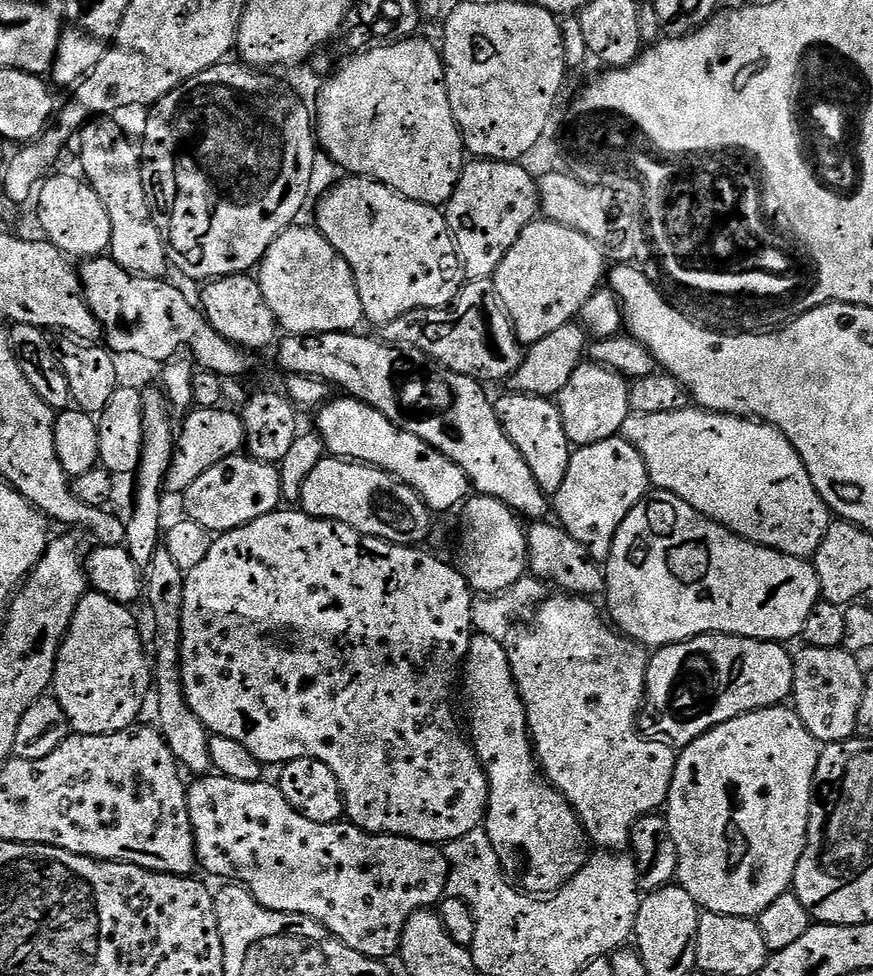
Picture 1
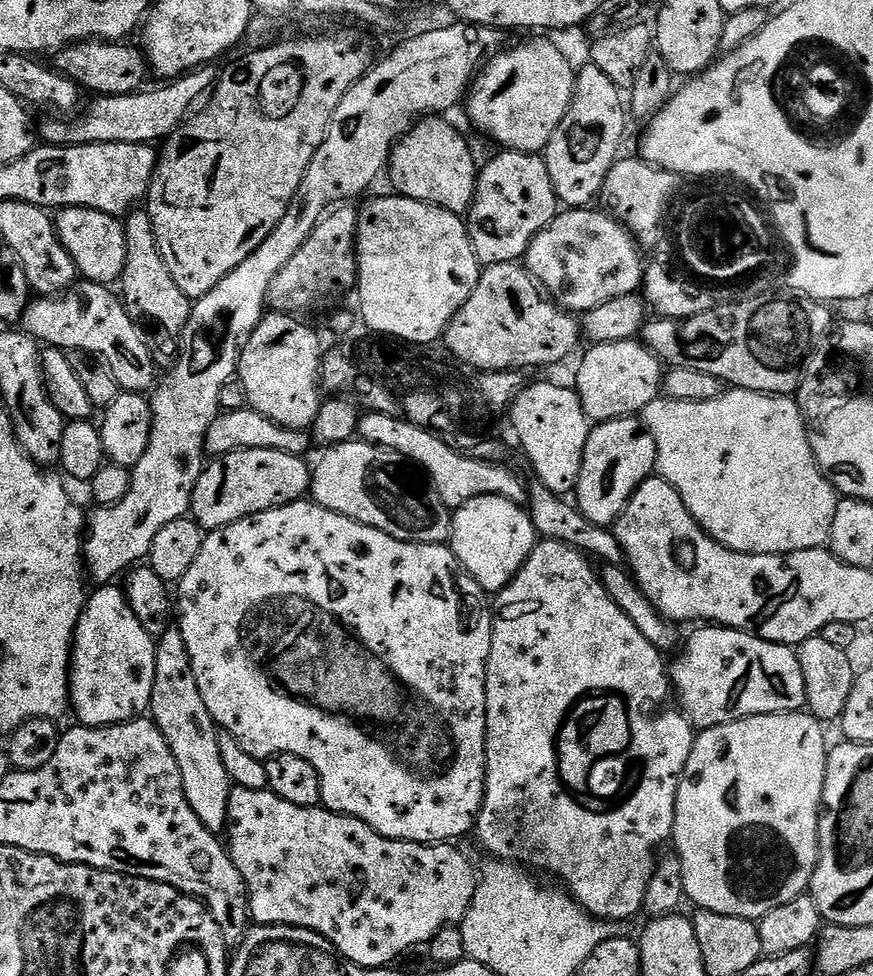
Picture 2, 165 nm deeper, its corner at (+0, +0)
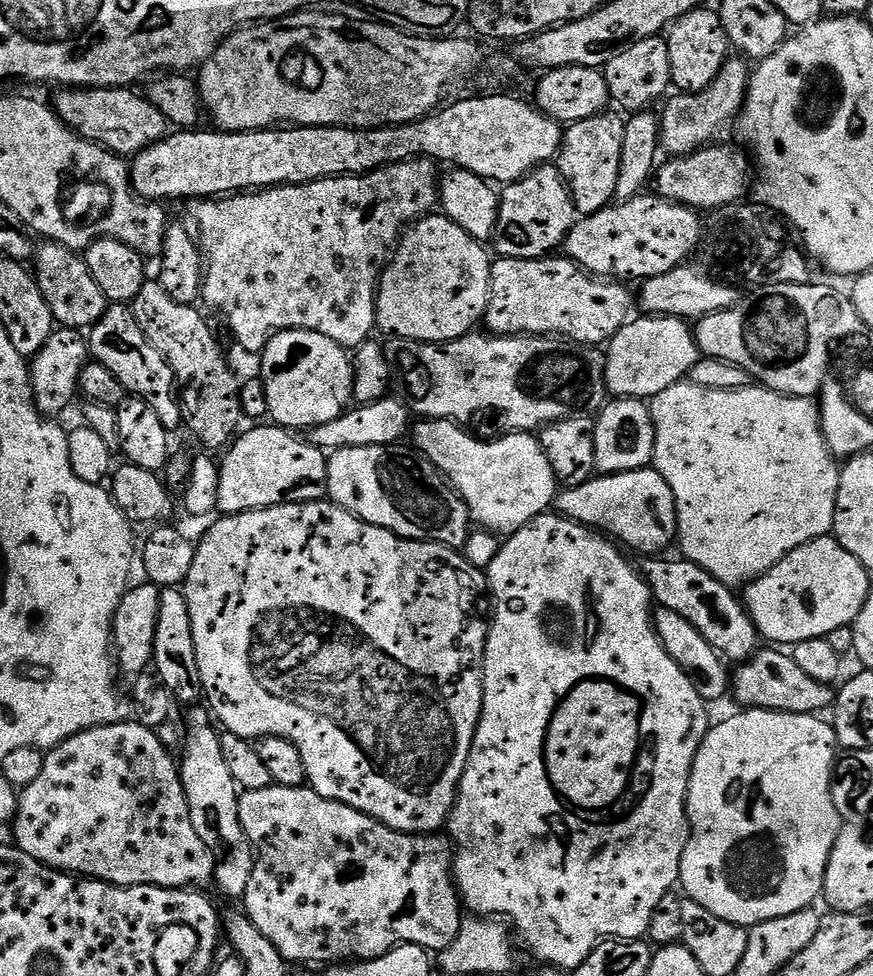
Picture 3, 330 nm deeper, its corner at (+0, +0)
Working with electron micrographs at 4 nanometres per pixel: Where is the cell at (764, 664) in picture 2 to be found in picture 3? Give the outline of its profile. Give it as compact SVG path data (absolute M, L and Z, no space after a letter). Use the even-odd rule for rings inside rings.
M772 650L776 652L757 651L756 655L751 656L749 660L743 661L739 665L740 668L735 669L734 675L730 680L730 692L736 700L745 709L749 708L767 708L773 712L797 712L798 714L820 714L825 710L831 709L834 704L834 692L829 685L814 682L814 678L808 677L804 671L798 666L798 662L794 662L791 655L784 650Z

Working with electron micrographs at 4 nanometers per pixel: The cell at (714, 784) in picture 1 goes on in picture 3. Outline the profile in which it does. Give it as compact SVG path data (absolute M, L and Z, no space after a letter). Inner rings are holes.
M749 708L740 710L737 716L724 720L721 724L713 723L696 755L692 767L692 777L688 783L688 826L690 835L688 845L684 847L684 857L680 867L679 887L684 888L683 895L698 902L710 914L718 914L726 922L751 926L761 924L770 918L782 918L794 914L803 908L811 908L821 899L824 879L830 862L830 854L836 845L836 836L840 832L840 816L832 801L834 769L838 763L838 745L836 729L827 719L816 714L798 714L797 712L773 712L767 708Z

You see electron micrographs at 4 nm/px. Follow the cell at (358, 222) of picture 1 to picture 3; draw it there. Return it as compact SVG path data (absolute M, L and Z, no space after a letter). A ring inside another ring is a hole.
M429 214L413 223L401 235L398 241L398 247L391 257L390 263L385 267L379 281L378 291L376 293L376 323L379 331L389 332L387 335L401 340L414 340L422 344L444 344L447 340L457 340L468 335L483 321L484 311L488 308L488 297L492 295L492 265L493 261L488 260L488 252L483 243L479 240L473 240L462 226L455 224L450 217L443 214Z

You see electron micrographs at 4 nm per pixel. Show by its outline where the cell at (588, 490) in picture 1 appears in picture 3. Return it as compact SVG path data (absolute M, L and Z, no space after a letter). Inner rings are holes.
M627 398L613 399L600 409L595 422L594 458L597 473L629 472L647 468L652 464L656 431L652 421L651 407L645 401Z

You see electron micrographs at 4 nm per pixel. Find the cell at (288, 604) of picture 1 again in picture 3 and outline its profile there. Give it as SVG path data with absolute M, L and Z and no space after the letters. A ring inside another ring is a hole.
M315 500L313 504L279 504L273 508L259 508L253 512L240 512L236 516L220 518L220 521L201 540L198 540L194 566L190 566L190 574L184 579L182 591L186 598L186 606L190 606L190 630L194 630L194 654L198 654L198 674L202 678L204 687L203 699L224 732L233 732L249 742L255 742L262 736L277 736L294 742L302 754L302 762L306 762L307 783L319 796L327 800L337 800L354 810L364 812L370 818L382 822L393 832L436 834L447 825L448 817L451 816L452 808L456 804L456 792L460 788L460 779L466 770L466 762L470 758L474 734L484 705L484 651L490 624L486 616L484 620L484 612L480 609L484 604L484 592L486 596L489 591L488 577L481 569L472 565L457 549L423 540L404 540L390 530L362 522L354 514L350 514L345 508L339 508L334 503Z

